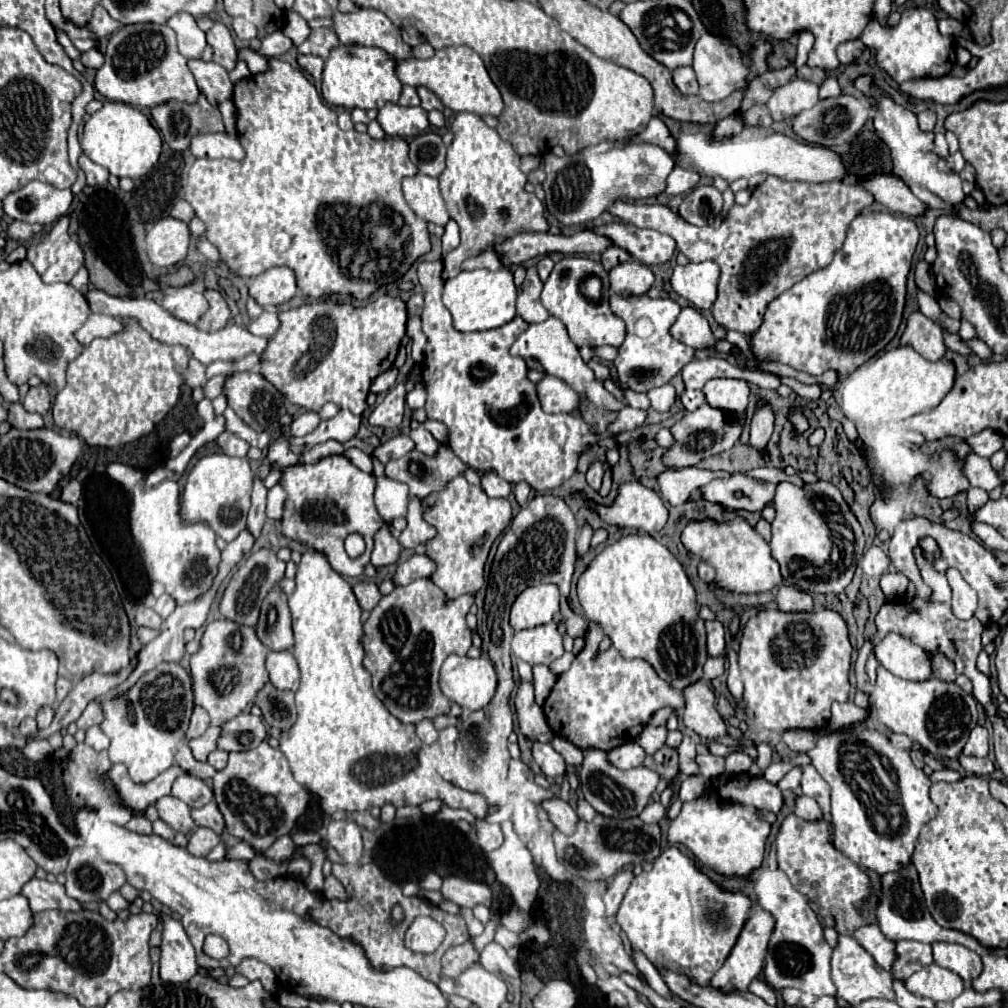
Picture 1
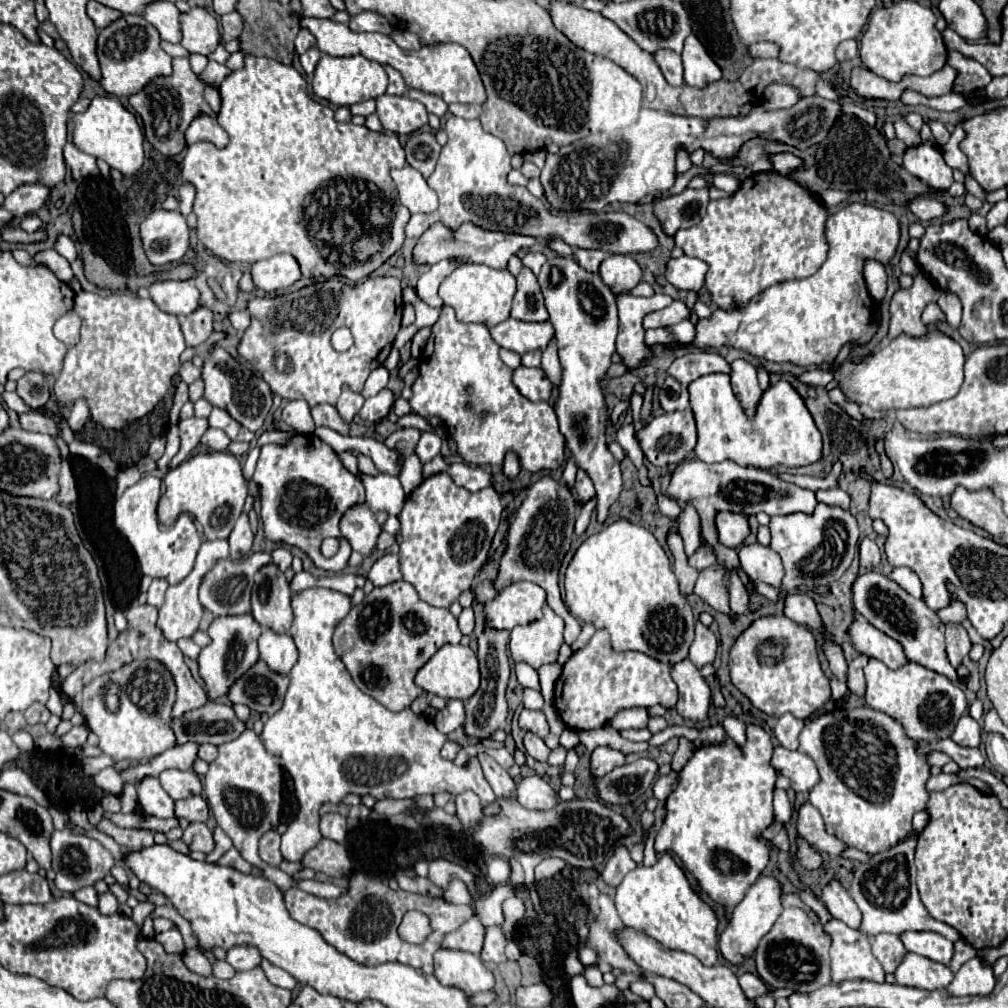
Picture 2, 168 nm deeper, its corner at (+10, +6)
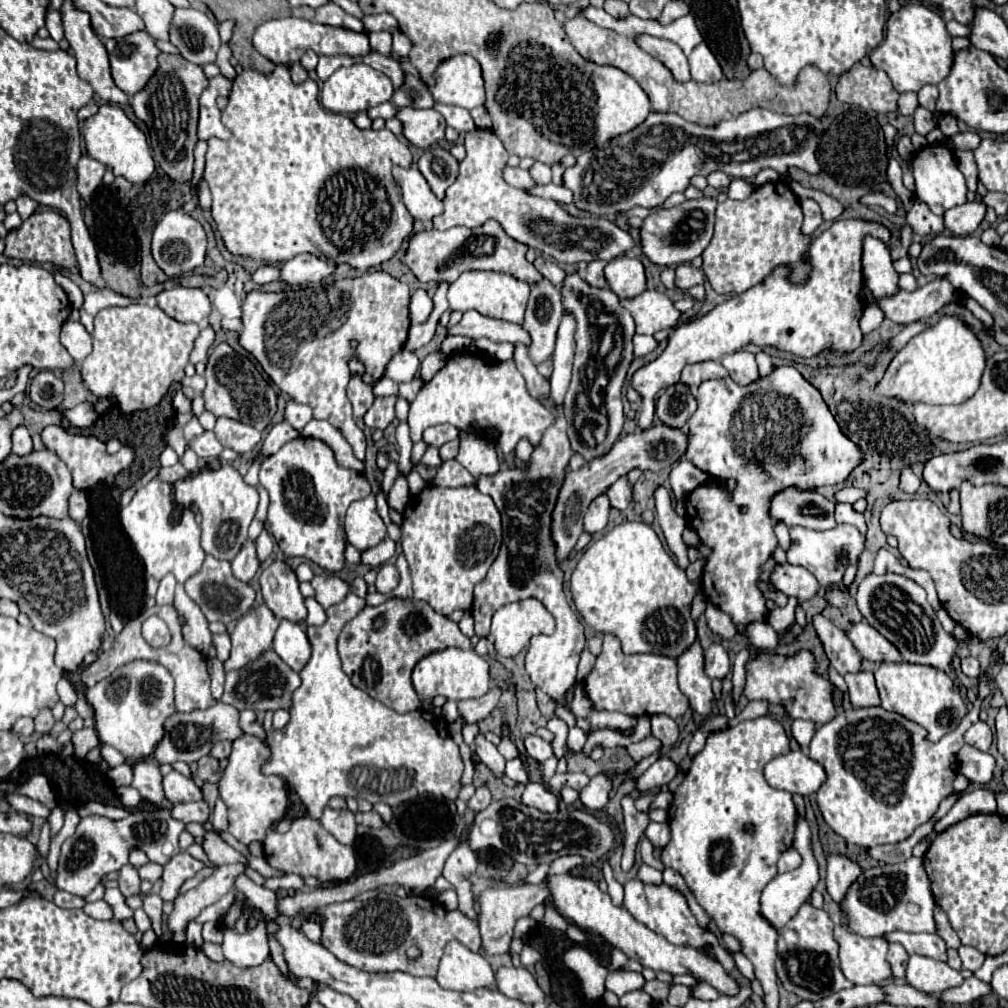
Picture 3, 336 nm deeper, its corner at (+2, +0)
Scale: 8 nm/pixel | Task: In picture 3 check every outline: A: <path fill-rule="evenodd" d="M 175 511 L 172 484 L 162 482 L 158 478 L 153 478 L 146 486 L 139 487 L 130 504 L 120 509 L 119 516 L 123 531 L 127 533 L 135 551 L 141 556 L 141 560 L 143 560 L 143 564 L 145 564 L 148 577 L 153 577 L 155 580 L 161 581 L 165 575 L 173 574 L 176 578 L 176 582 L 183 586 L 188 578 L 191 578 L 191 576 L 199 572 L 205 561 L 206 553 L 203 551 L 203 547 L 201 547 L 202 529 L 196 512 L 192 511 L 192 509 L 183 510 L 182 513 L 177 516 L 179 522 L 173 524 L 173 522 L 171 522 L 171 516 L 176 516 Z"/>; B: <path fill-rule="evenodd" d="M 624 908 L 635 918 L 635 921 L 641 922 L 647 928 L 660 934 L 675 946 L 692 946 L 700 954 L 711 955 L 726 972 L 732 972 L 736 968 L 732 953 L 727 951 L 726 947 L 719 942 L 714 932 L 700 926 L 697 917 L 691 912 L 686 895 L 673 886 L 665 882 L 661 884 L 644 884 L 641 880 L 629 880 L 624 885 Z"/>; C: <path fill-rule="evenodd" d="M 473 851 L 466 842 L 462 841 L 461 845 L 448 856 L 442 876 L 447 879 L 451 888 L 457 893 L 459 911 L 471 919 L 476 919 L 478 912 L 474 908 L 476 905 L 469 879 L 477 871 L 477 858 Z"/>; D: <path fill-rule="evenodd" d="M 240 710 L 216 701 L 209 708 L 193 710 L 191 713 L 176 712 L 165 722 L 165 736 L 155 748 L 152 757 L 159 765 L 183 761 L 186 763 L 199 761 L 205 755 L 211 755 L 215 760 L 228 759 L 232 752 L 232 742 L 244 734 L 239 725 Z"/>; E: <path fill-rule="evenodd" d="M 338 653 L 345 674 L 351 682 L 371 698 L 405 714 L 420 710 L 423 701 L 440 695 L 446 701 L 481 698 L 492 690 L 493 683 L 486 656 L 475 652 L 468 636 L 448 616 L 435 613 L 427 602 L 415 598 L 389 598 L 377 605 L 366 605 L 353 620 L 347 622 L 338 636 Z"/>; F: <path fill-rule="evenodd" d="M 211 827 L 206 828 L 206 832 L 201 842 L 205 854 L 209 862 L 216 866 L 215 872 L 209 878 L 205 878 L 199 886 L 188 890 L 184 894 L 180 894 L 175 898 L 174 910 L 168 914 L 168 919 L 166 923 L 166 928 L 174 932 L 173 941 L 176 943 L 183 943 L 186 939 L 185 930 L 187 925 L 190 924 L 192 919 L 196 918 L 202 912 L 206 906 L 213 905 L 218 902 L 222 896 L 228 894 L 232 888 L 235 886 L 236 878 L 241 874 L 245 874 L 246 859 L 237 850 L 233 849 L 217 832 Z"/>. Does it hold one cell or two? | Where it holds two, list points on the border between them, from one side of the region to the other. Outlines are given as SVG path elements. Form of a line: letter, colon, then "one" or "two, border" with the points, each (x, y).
A: one
B: one
C: one
D: two, border (231, 743), (228, 740), (217, 741), (210, 748), (210, 754)
E: two, border (471, 647), (449, 646), (428, 653), (412, 668), (414, 691), (423, 700)
F: two, border (245, 863), (242, 861), (228, 862), (217, 867)

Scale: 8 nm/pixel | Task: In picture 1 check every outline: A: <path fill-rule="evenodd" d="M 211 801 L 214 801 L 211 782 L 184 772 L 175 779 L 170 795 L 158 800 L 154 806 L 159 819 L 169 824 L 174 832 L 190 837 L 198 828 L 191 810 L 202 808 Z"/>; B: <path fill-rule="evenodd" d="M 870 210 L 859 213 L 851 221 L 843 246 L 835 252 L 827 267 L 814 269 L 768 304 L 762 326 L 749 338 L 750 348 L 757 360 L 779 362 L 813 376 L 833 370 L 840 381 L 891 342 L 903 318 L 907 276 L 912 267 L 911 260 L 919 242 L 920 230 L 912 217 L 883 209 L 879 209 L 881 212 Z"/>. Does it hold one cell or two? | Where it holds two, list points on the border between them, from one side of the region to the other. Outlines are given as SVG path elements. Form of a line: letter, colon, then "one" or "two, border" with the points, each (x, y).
A: two, border (170, 795), (178, 797), (192, 808)
B: one

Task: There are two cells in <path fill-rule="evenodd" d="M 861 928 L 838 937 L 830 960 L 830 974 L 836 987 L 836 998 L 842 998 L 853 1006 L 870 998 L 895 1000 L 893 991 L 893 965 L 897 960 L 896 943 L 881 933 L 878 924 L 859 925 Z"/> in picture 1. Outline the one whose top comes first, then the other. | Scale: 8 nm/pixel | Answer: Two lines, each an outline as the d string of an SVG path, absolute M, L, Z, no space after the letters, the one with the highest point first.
M878 924L872 925L859 925L861 928L851 932L855 940L863 946L866 952L873 956L874 961L882 970L893 971L893 965L897 960L896 943L893 940L885 937L881 933Z
M843 931L838 937L838 944L833 949L830 960L830 974L836 987L836 998L842 998L849 1004L853 1004L853 1006L861 1004L861 1002L870 998L895 1000L892 972L882 970L877 962L874 961L873 956L866 952L863 946L849 932L844 934Z

